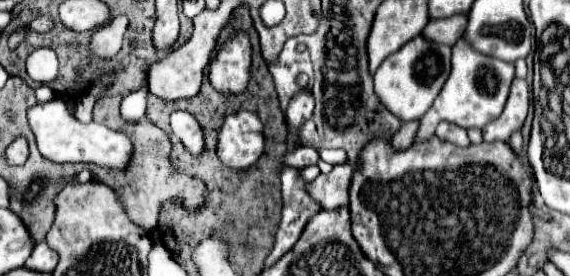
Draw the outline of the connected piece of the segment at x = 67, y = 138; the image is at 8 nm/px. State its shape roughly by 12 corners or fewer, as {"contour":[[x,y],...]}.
{"contour":[[63,100],[29,110],[39,152],[51,162],[123,170],[131,140],[83,124]]}

